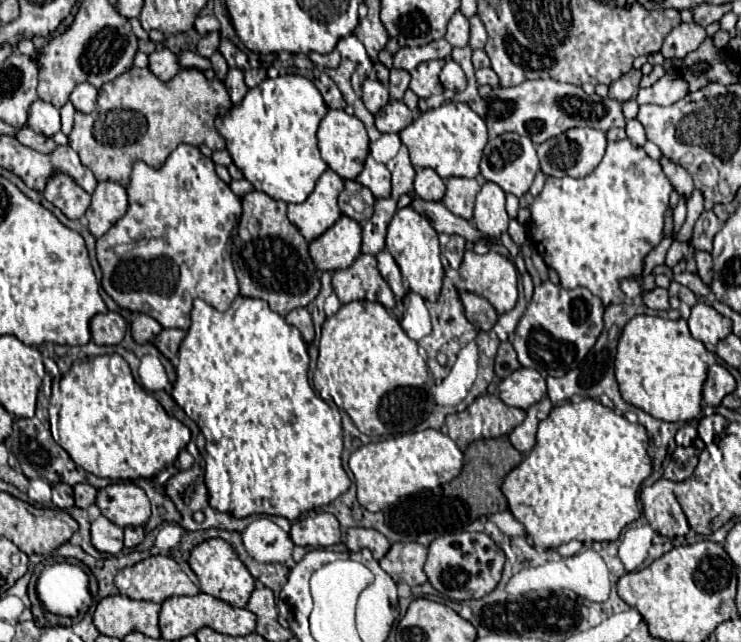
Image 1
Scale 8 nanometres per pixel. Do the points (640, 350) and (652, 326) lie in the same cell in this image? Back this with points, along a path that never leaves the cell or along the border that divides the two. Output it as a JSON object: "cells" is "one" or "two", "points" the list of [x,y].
{"cells":"one","points":[[650,342]]}

